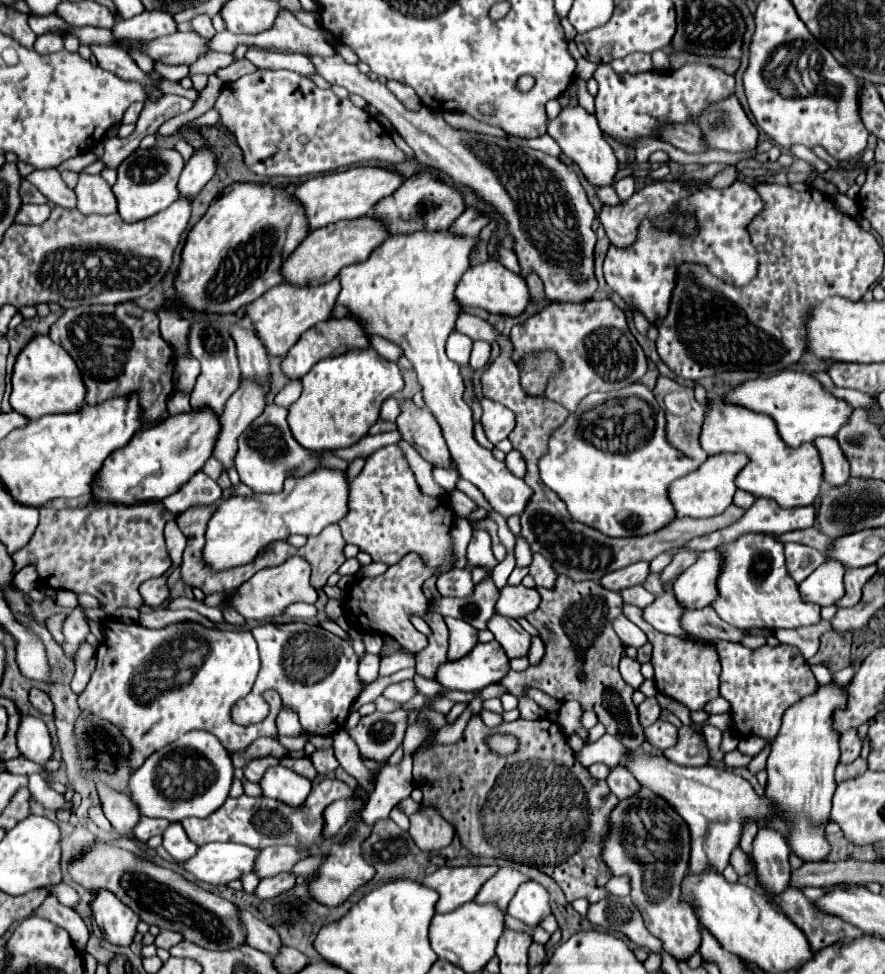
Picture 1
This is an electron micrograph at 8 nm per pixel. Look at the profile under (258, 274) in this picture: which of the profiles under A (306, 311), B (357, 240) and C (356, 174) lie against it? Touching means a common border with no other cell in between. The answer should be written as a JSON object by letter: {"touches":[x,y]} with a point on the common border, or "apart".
{"A":{"touches":[263,294]},"B":{"touches":[289,255]},"C":{"touches":[302,207]}}

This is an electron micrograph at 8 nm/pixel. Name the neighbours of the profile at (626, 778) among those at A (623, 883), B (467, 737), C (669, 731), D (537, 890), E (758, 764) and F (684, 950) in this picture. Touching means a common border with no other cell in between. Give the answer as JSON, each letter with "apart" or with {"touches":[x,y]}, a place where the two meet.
{"A":"apart","B":{"touches":[611,790]},"C":"apart","D":"apart","E":"apart","F":{"touches":[632,796]}}

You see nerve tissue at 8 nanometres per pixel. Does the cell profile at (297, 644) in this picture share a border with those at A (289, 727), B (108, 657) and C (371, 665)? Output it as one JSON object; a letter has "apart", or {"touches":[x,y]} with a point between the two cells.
{"A":{"touches":[298,717]},"B":{"touches":[258,653]},"C":{"touches":[357,671]}}

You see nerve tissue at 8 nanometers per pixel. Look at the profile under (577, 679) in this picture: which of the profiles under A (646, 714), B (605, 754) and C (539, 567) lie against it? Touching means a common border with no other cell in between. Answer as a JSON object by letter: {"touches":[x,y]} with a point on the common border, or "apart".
{"A":{"touches":[638,718]},"B":{"touches":[617,739]},"C":{"touches":[548,588]}}

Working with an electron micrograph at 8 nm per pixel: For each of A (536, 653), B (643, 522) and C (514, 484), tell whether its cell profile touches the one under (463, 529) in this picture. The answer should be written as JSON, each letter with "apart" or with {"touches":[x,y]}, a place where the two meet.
{"A":"apart","B":"apart","C":"apart"}

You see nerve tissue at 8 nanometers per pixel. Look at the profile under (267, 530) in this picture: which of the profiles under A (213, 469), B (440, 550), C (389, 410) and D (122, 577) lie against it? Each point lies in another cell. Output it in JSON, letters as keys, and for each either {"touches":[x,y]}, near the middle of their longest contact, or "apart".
{"A":"apart","B":{"touches":[348,504]},"C":"apart","D":"apart"}

